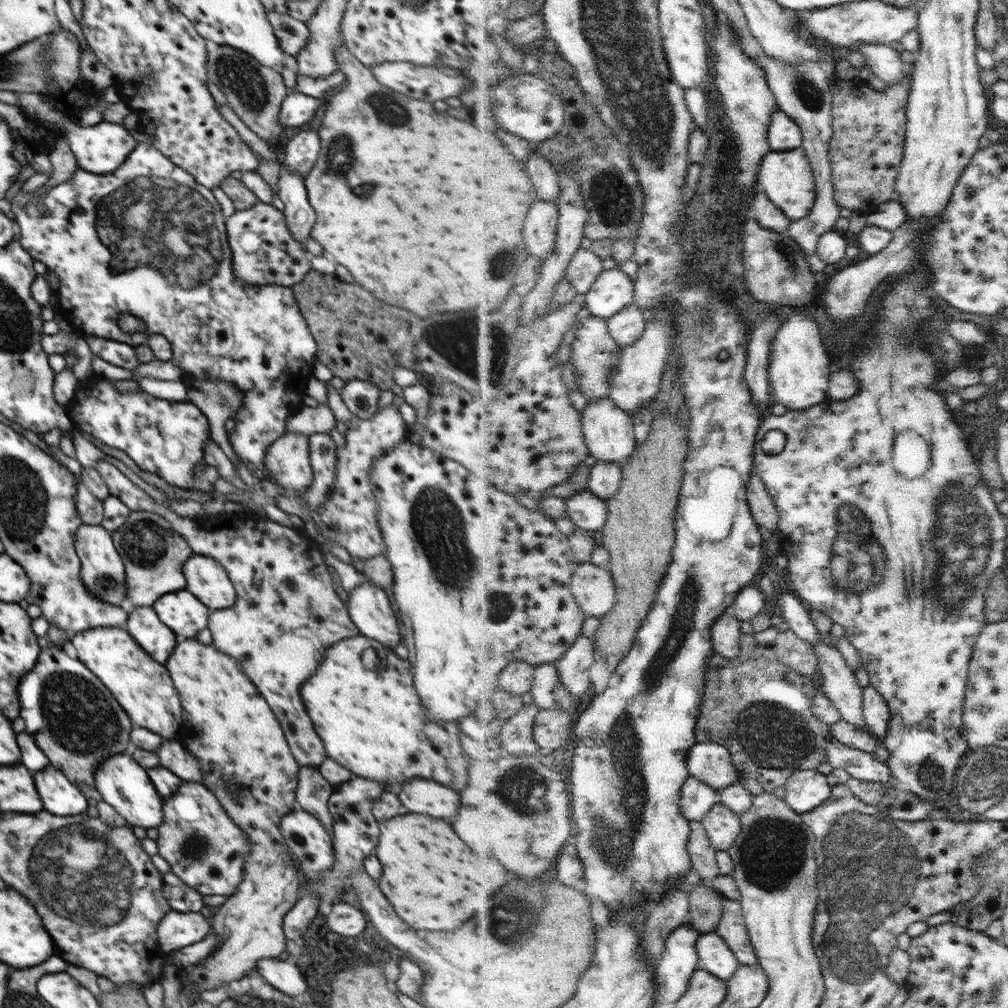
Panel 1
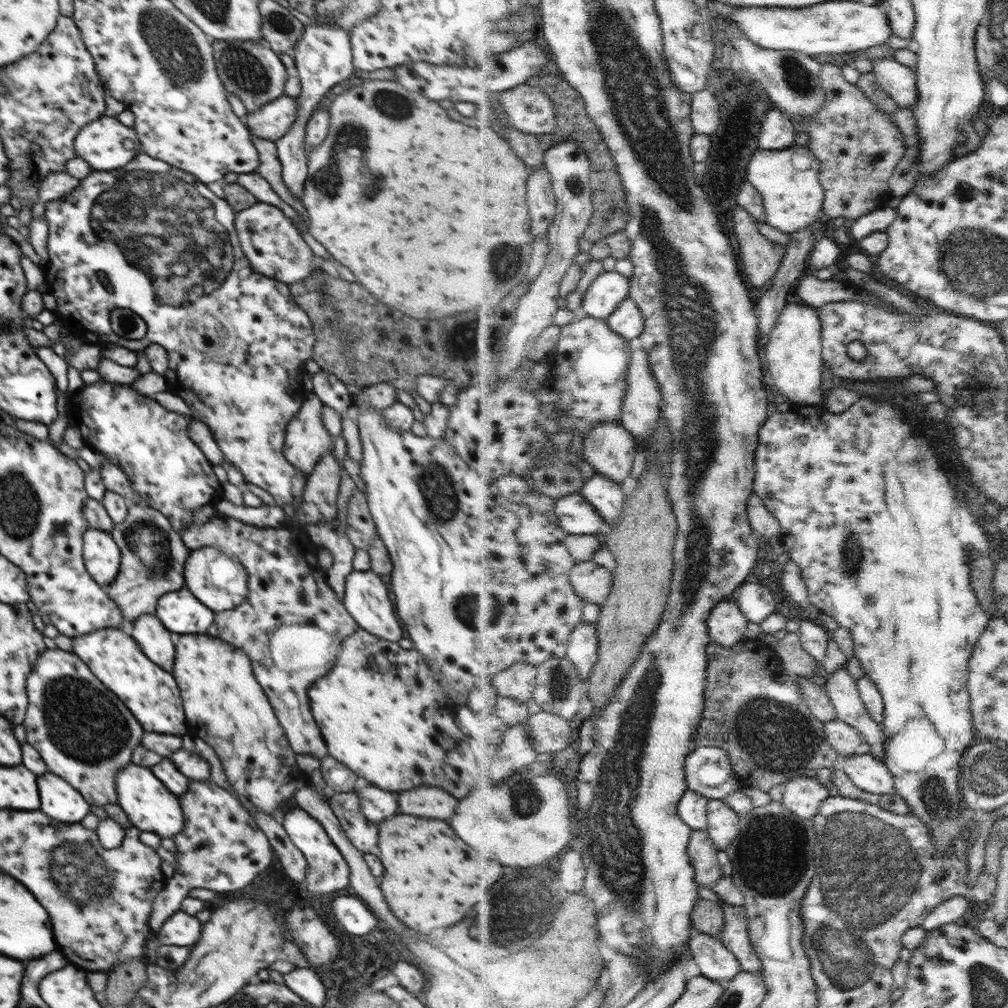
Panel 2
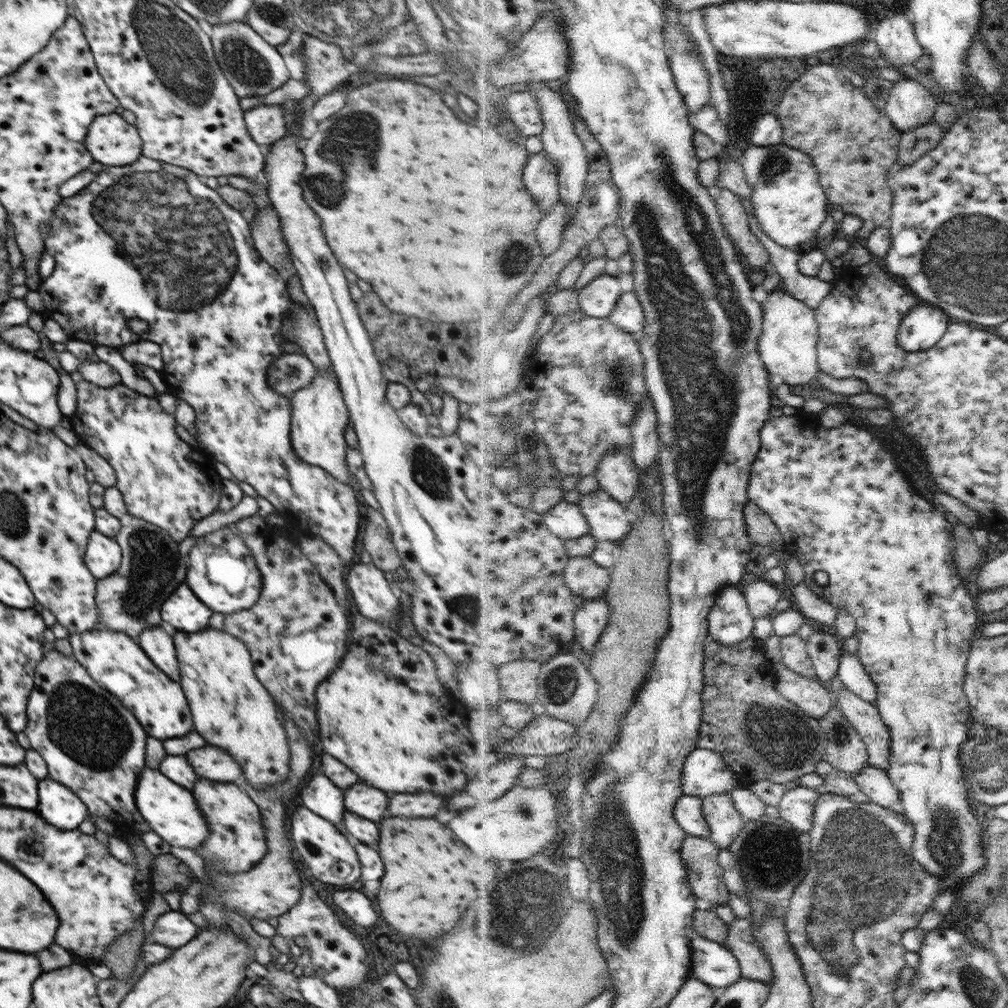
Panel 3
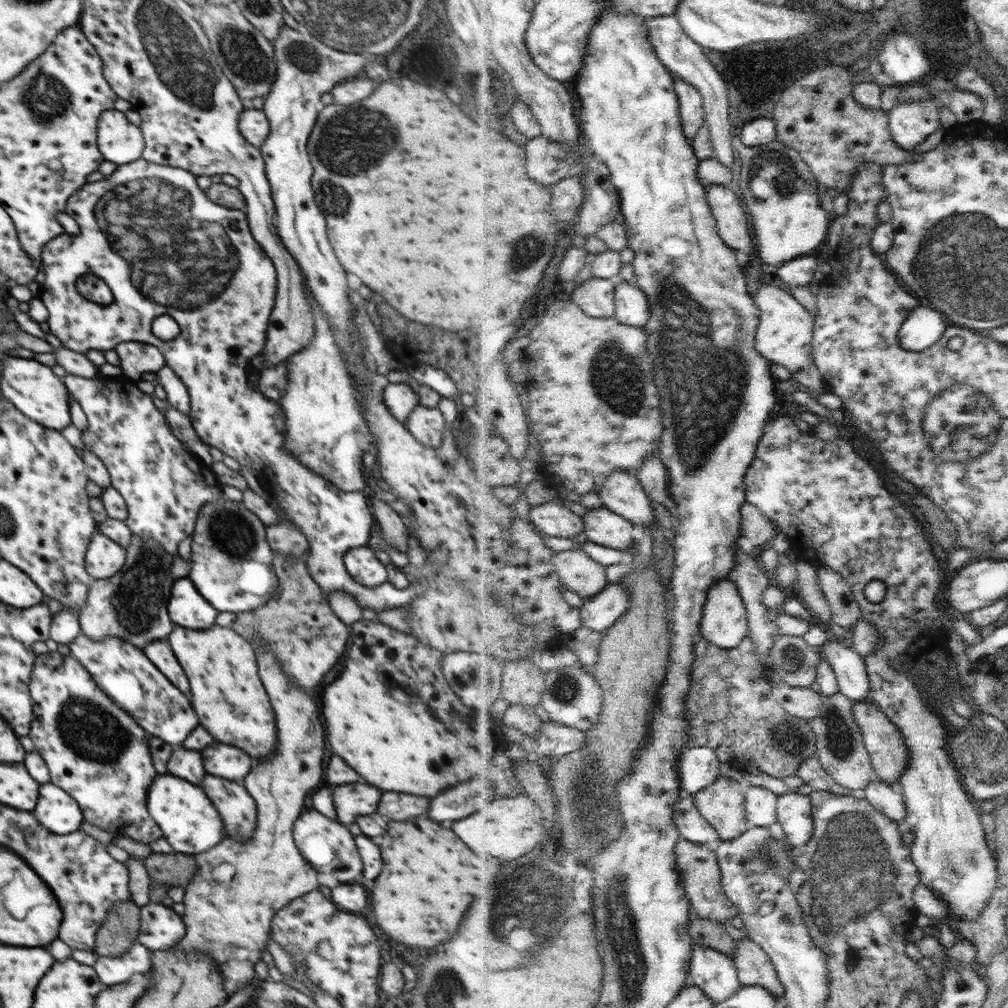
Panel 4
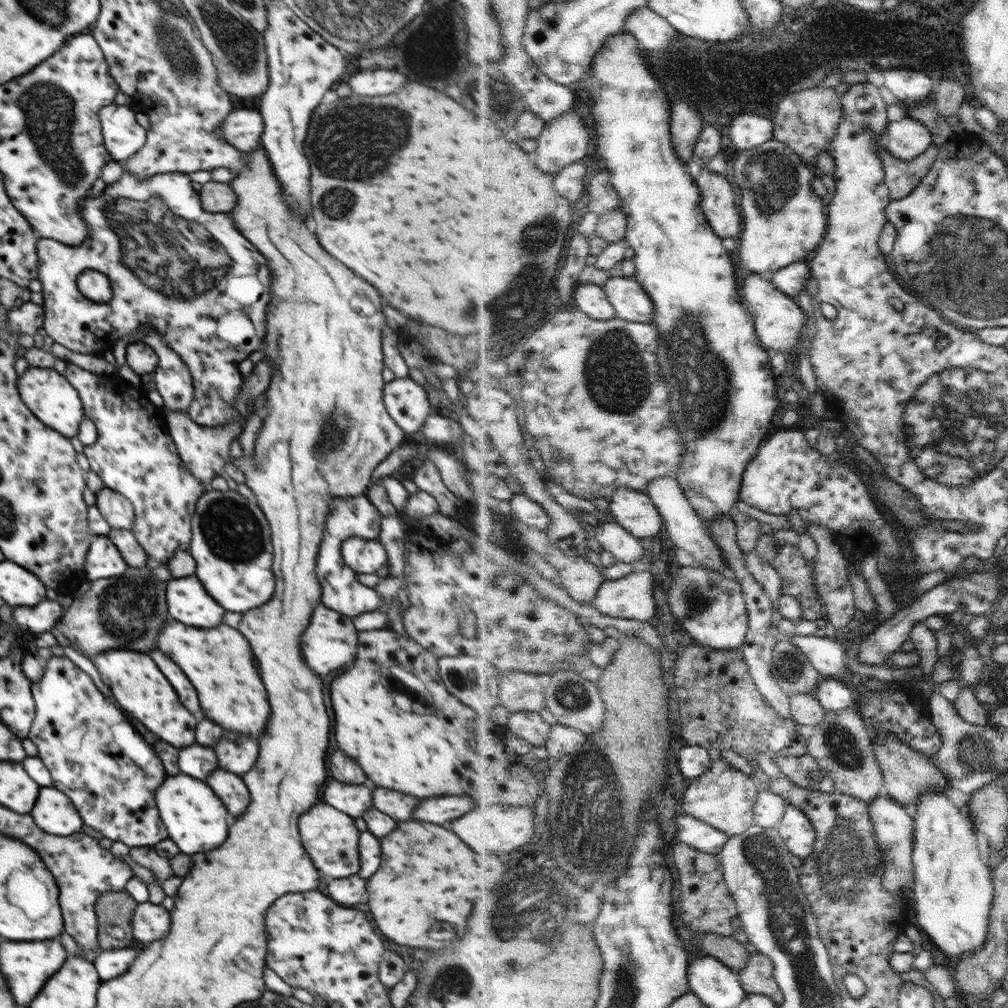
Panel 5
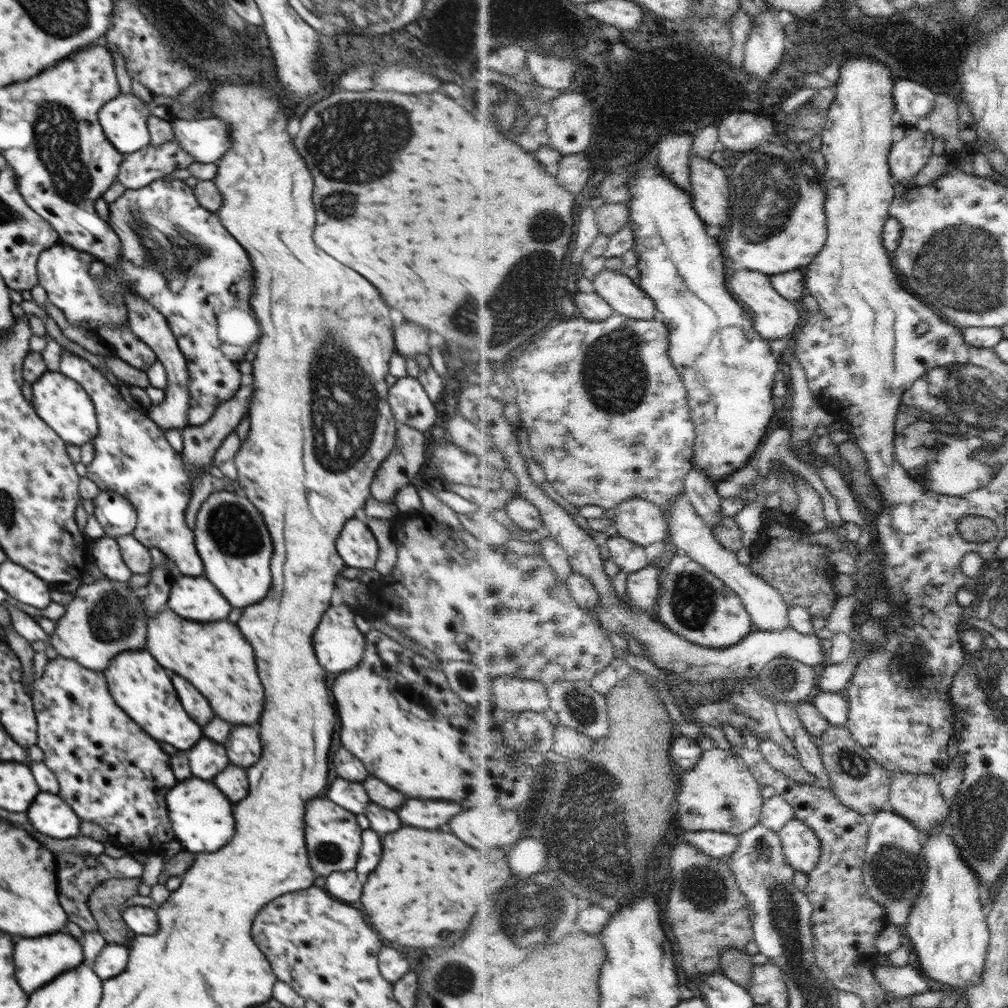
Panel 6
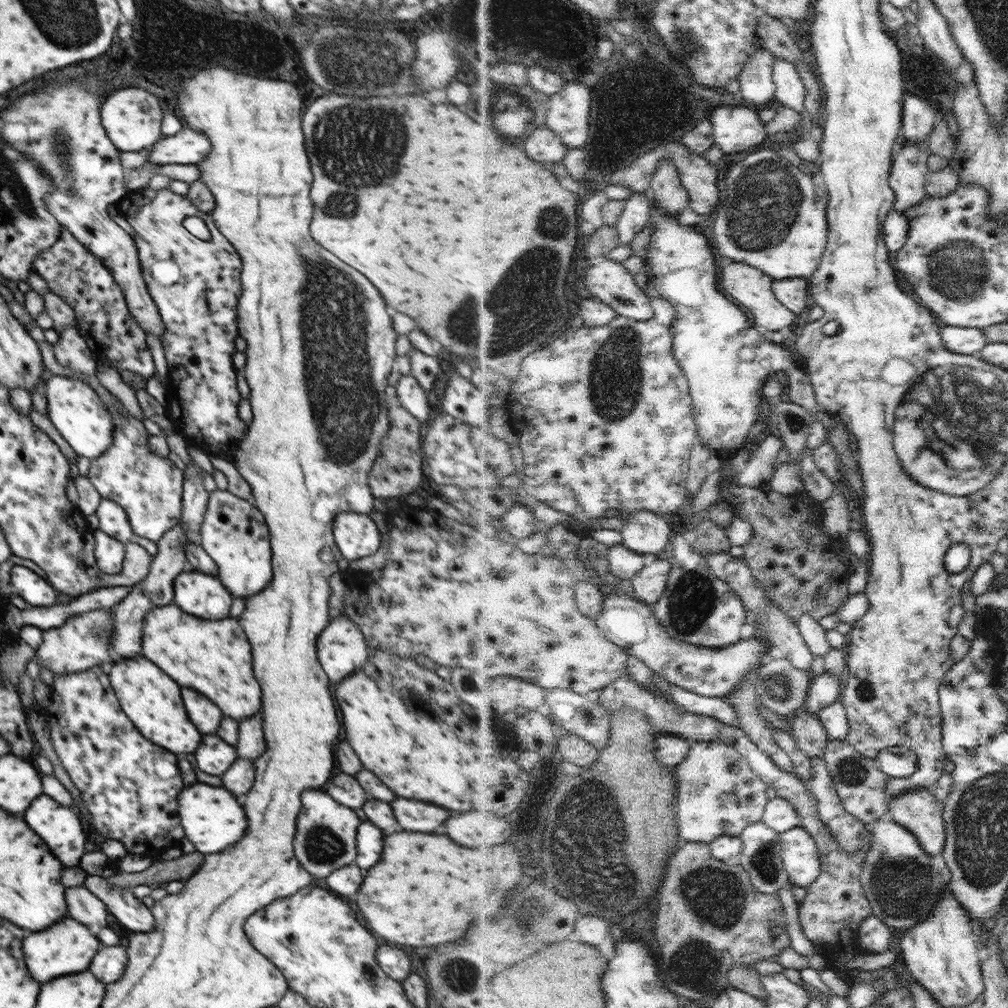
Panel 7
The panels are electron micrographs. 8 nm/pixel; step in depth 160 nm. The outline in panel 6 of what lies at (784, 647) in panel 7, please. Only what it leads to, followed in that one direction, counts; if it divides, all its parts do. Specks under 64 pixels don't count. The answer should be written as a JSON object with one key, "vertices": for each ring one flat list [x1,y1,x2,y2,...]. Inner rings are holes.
{"vertices":[[685,494,680,495,678,499,674,499,668,508,671,512,668,515,670,533,678,552,689,554,694,560,701,562,710,572,726,581,730,588,740,594,746,608,748,608,750,614,753,614,753,622,760,630,788,630,793,626,790,618,791,606,786,602,782,592,761,575,755,573,752,567,748,566,747,568,746,564,742,565,737,552,730,550,720,542,714,527,698,514,696,507,690,503]]}

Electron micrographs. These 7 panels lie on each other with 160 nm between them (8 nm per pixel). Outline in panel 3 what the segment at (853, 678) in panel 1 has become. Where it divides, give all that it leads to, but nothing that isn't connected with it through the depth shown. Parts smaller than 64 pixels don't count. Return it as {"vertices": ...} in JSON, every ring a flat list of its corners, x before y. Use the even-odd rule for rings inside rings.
{"vertices":[[847,686,838,694,838,704,869,746,870,763,889,771,893,764,893,732,882,718,880,707]]}

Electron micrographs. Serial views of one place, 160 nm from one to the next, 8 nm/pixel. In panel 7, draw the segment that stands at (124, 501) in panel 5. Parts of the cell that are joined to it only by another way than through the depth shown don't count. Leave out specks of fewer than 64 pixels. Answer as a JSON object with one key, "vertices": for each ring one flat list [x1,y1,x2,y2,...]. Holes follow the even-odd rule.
{"vertices":[[101,499,95,512,98,517,99,529,120,542,133,542,134,531,128,520,126,511,118,503]]}

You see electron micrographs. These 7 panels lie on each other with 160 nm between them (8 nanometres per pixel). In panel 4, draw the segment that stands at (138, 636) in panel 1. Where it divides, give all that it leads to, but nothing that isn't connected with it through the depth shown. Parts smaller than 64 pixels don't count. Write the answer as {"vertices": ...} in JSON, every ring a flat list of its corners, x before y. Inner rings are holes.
{"vertices":[[152,642,152,644,147,644,143,650,145,655,154,662,154,666,158,666,158,670,162,674,166,674,166,678,170,678,170,682,174,686,178,686,178,690,184,692,186,698,192,698,188,678,186,678,182,666,178,664,176,656,172,654,172,650,170,650,170,646,166,642]]}

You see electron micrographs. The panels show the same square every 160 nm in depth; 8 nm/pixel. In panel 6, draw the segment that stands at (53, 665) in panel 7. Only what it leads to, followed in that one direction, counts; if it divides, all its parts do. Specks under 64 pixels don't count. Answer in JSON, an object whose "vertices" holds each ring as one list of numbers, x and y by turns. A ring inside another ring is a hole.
{"vertices":[[110,579,83,584,74,592,74,598,65,607,64,615,53,623,52,634,48,642,60,657,69,658,88,670,101,673,110,666,110,661,117,654,140,650,140,646,146,644,148,612,141,605,142,600,145,599,146,594,142,590,131,588,127,581,122,587,117,588]]}

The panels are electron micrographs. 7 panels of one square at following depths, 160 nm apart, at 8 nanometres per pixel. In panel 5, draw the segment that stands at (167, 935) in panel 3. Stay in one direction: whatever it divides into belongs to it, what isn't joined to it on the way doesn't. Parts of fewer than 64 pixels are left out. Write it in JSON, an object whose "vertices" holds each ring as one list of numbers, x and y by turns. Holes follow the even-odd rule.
{"vertices":[[149,900,138,903,132,916,133,938,145,946,170,933,170,911]]}

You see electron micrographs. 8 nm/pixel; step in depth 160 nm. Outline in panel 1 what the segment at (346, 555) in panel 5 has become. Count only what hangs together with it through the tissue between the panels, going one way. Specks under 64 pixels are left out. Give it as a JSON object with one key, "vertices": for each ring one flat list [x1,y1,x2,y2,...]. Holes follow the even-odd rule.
{"vertices":[[366,580,354,587,348,595,347,609,360,635,381,642,391,649,402,643,398,617,394,615,390,600,381,586]]}

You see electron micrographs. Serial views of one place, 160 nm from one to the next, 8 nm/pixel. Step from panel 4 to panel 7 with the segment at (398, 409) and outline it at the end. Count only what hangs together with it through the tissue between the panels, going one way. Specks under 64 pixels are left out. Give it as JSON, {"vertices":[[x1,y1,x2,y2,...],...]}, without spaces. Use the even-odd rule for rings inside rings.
{"vertices":[[402,375,395,386,397,392,396,403,406,408,413,417,420,422,428,420,430,404,425,390,412,375]]}

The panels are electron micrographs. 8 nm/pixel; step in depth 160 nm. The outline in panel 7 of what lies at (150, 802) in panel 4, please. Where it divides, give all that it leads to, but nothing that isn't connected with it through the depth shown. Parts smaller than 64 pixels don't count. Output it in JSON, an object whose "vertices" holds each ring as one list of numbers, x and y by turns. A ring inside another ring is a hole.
{"vertices":[[192,784,182,790,178,795,178,814,181,818,181,825,185,837,194,843,196,851,202,854,214,854,222,852,228,846,236,844,244,836,244,826,248,828,248,822,244,820,246,812,236,802,234,794,226,788,216,788,208,784]]}

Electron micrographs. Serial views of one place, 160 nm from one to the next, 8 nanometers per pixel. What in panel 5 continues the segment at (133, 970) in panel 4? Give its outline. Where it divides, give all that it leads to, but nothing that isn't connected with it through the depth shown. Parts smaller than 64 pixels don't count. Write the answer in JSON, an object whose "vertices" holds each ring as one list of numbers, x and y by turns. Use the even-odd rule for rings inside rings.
{"vertices":[[128,947,103,950,100,954,93,955,91,959,99,978,104,982,126,974,136,957,136,950]]}

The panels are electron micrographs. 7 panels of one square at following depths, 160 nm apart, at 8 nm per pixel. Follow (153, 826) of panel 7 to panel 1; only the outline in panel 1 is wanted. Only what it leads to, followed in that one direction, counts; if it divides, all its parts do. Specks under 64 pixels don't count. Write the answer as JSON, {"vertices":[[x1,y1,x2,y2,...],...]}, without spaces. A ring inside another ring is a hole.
{"vertices":[[58,647,41,649,38,660,32,670,26,673,18,687,20,699,20,718,26,722,26,732,34,738,38,748,50,758,50,764,66,774,70,782,90,786,96,789,95,772,109,756,129,751,132,747,147,751,156,751,162,744,162,738,146,728,132,728,130,718,122,710,122,706,114,700,114,696,106,690,106,686,84,666,83,662,71,658]]}

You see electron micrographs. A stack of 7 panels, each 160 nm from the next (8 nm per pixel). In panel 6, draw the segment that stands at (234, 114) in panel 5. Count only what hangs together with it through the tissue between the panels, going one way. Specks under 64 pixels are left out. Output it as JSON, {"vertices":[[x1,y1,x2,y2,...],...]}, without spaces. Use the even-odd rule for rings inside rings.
{"vertices":[[219,118,175,119,171,125,180,148,196,162,216,163,231,147,229,128]]}

